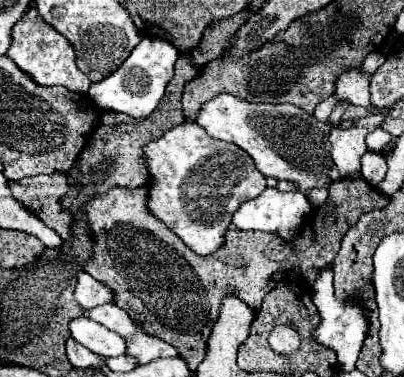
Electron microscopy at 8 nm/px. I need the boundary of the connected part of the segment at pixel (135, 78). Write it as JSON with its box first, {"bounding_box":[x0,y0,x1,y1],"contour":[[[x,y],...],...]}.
{"bounding_box":[88,37,179,119],"contour":[[[144,37],[130,57],[106,79],[100,83],[92,83],[88,89],[88,97],[106,111],[124,113],[132,119],[146,119],[158,107],[160,99],[164,97],[164,89],[174,75],[174,63],[179,52],[172,47],[172,43],[156,37]]]}

